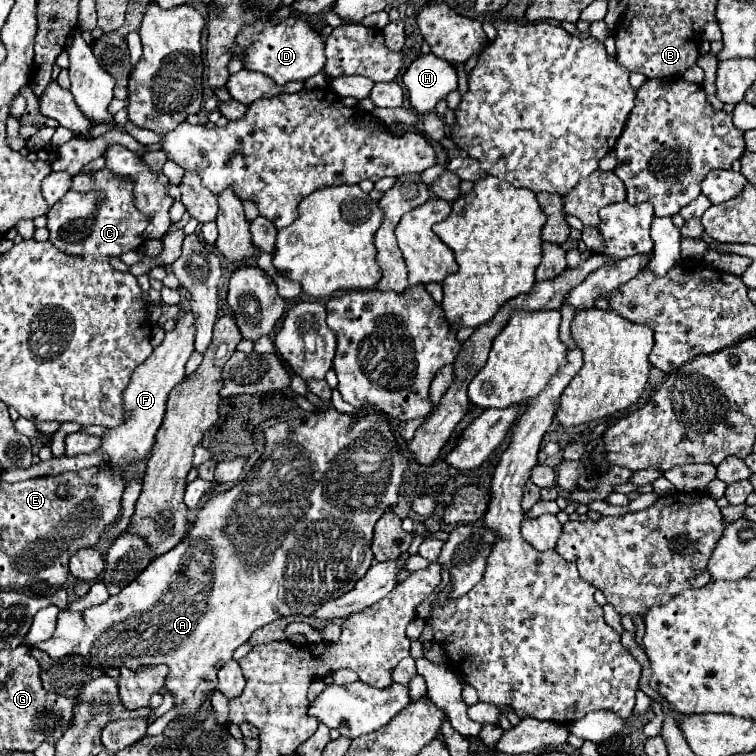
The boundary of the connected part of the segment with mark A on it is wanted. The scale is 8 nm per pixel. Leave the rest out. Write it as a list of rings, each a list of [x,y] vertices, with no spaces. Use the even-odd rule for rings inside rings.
[[[330,402],[328,408],[316,408],[310,412],[304,412],[298,418],[286,420],[282,424],[274,424],[270,428],[264,430],[264,454],[258,458],[258,462],[254,464],[254,472],[244,478],[240,484],[236,484],[234,488],[220,492],[216,496],[212,496],[198,512],[196,522],[190,526],[190,530],[186,532],[184,540],[180,540],[180,544],[176,544],[170,552],[158,556],[156,560],[152,560],[152,564],[132,582],[128,584],[120,594],[110,596],[104,604],[100,606],[92,606],[86,608],[82,612],[70,612],[70,610],[62,610],[58,614],[58,628],[56,634],[46,640],[40,642],[38,648],[44,650],[46,654],[50,654],[52,658],[62,658],[62,656],[70,656],[70,654],[80,654],[84,656],[92,666],[96,668],[112,668],[112,662],[122,662],[122,666],[136,670],[138,666],[154,666],[154,664],[168,664],[170,674],[166,678],[166,688],[176,696],[176,706],[180,706],[180,716],[192,716],[200,702],[205,700],[206,694],[217,685],[217,673],[224,662],[228,662],[232,658],[232,652],[248,642],[250,634],[254,630],[258,630],[264,624],[270,624],[272,620],[280,618],[280,616],[290,616],[290,614],[312,614],[320,604],[334,600],[346,592],[350,592],[356,584],[356,580],[360,580],[366,570],[372,564],[372,530],[376,520],[398,500],[398,490],[402,486],[402,476],[410,464],[410,458],[406,458],[396,442],[396,436],[388,424],[388,416],[384,416],[384,412],[376,412],[376,408],[362,408],[362,414],[340,414]]]

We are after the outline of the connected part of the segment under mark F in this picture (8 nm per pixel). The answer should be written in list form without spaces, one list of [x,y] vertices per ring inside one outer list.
[[[188,312],[184,318],[178,320],[172,332],[166,332],[166,338],[160,346],[154,348],[152,356],[134,370],[128,388],[124,390],[124,422],[116,428],[106,428],[104,436],[100,438],[100,450],[108,454],[108,460],[100,464],[100,468],[108,470],[122,470],[138,460],[146,458],[154,446],[154,438],[158,428],[162,426],[162,418],[166,412],[166,400],[170,390],[182,382],[184,378],[184,364],[188,362],[194,350],[194,316]]]

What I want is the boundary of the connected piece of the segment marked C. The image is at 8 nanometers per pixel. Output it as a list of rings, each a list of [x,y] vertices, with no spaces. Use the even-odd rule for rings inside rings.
[[[108,168],[98,172],[80,172],[72,178],[70,190],[60,202],[56,202],[48,218],[50,242],[72,256],[122,256],[130,250],[138,250],[144,244],[144,228],[148,216],[144,216],[136,204],[132,204],[132,182],[112,176]]]

